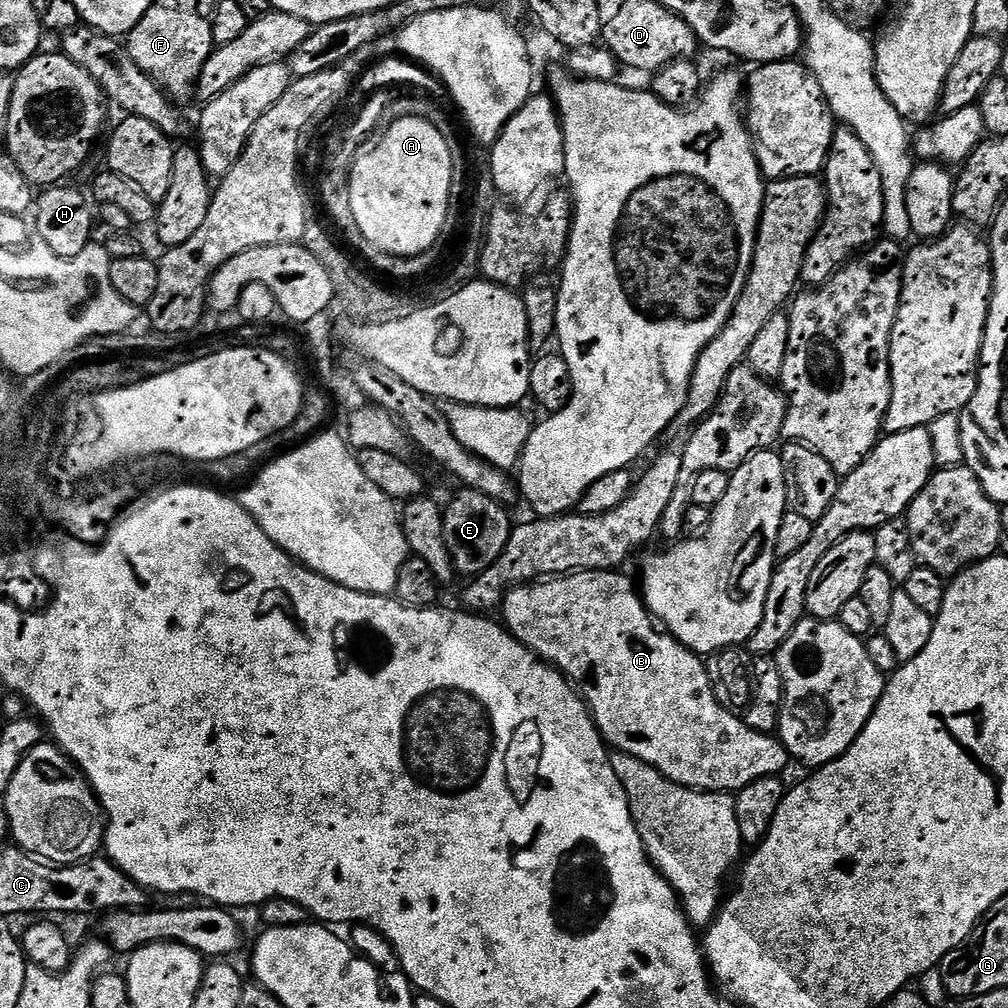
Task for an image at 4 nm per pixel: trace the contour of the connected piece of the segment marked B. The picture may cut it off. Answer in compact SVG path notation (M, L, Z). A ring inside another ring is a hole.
M623 571L610 572L570 572L541 578L535 582L525 582L508 590L507 596L502 601L503 623L506 625L512 637L520 640L530 651L536 653L545 664L555 666L565 676L576 680L588 680L588 685L582 688L582 695L591 711L600 732L604 735L605 744L611 746L616 752L625 752L628 756L634 756L654 766L667 780L672 780L684 788L695 788L701 792L726 792L735 794L741 788L750 786L758 778L767 776L780 776L783 768L790 764L790 757L775 735L767 732L759 732L749 726L747 719L741 718L729 708L723 708L716 701L716 695L712 689L712 683L708 677L705 661L695 652L691 652L684 644L681 644L675 636L669 634L663 627L658 626L647 606L644 604L643 595L632 585L628 576L623 576Z

